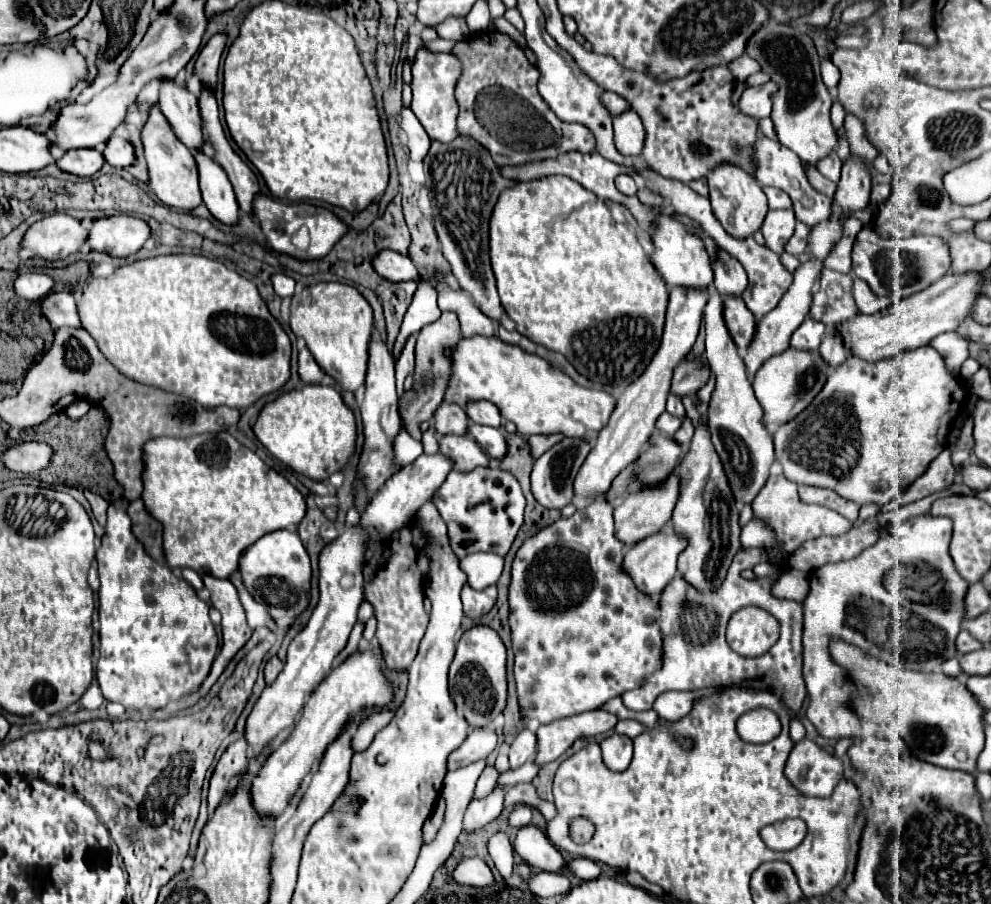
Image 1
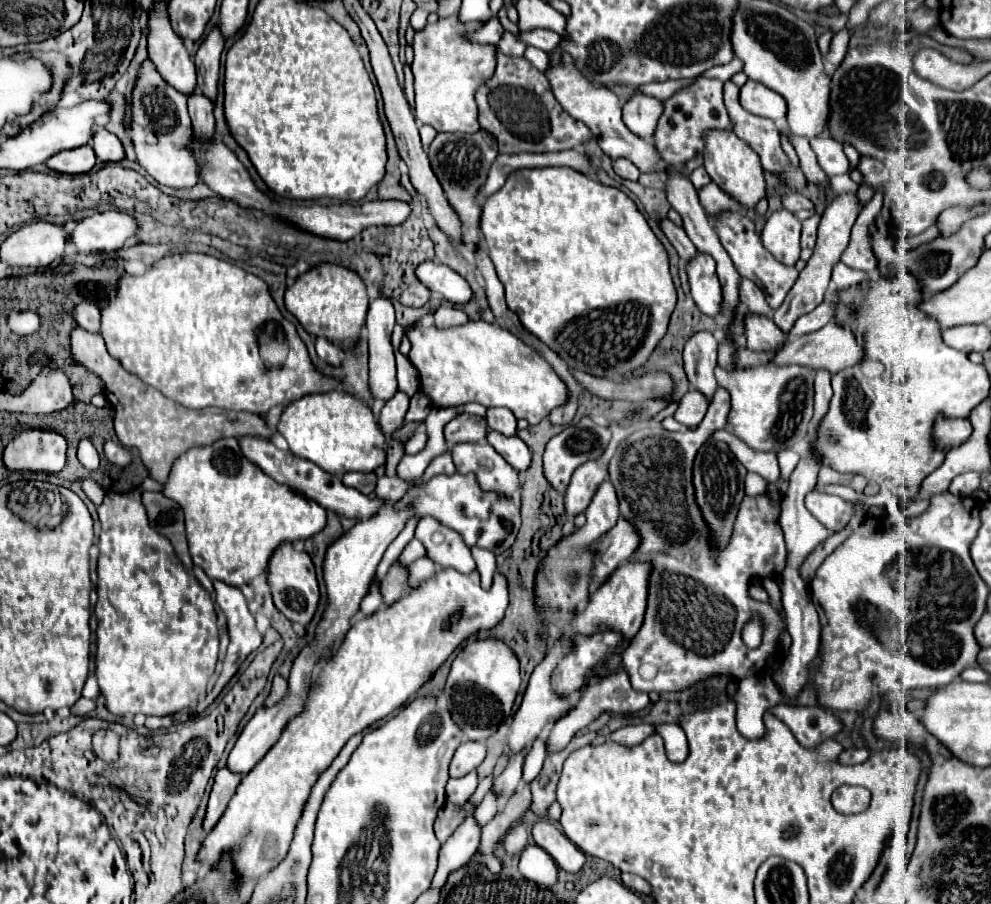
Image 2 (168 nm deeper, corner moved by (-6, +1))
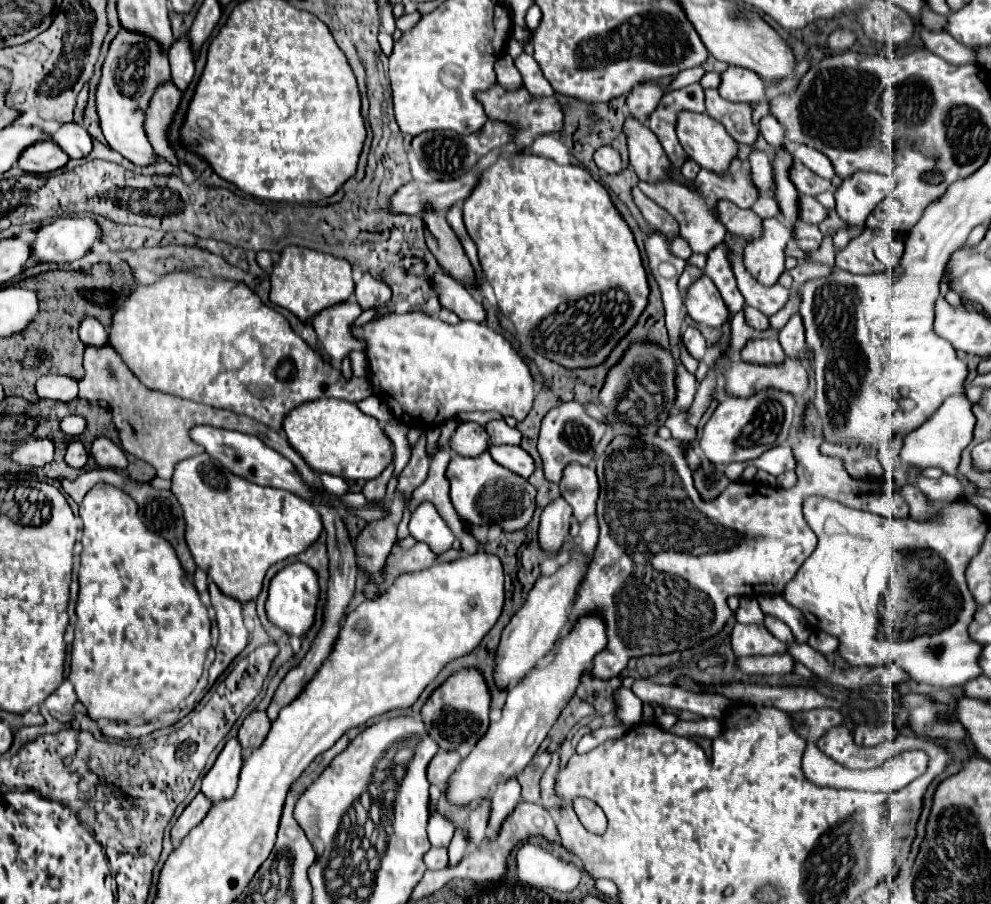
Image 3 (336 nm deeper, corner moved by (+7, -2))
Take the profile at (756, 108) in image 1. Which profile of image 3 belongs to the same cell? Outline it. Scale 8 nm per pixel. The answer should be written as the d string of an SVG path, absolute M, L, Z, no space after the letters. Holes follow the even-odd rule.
M729 67L725 73L721 73L719 95L733 103L749 103L755 123L769 115L769 99L765 95L765 85L753 71Z

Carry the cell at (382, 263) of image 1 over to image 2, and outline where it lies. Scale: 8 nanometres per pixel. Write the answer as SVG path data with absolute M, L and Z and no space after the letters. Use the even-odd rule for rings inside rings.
M422 262L416 268L416 276L424 286L442 294L444 300L452 304L468 304L472 300L470 284L458 272L440 262Z

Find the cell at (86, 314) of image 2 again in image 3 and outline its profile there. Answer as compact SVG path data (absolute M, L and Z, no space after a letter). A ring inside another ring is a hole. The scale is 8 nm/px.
M85 317L81 321L79 337L85 345L107 345L107 331L95 317Z

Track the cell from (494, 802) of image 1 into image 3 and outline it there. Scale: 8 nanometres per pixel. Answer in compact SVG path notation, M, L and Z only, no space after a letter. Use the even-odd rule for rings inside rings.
M431 847L427 853L425 853L425 865L427 869L445 869L447 863L449 863L449 857L447 857L447 847Z

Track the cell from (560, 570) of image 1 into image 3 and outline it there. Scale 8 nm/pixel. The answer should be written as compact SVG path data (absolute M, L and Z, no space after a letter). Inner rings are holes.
M573 463L567 467L561 483L561 495L573 507L573 515L579 523L583 523L589 515L595 515L595 505L599 497L599 483L595 469Z

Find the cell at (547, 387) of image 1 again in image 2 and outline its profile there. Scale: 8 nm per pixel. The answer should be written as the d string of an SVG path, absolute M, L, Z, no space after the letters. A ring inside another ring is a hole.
M470 320L464 326L452 328L410 324L404 328L404 334L412 344L408 360L418 370L420 390L436 408L462 406L468 402L478 402L486 408L504 406L516 418L524 418L534 426L568 398L566 384L552 372L550 364L498 324L484 320Z

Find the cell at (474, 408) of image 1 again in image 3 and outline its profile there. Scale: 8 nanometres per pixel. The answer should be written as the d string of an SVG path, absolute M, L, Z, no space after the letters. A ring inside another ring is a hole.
M497 419L497 421L489 421L485 425L487 429L487 435L489 435L489 443L491 445L519 445L519 431L505 425L503 419Z

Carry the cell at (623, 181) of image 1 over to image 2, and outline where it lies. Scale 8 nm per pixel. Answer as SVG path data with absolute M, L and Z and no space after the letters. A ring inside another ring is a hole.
M624 158L614 160L612 168L614 168L614 172L616 172L620 178L626 178L626 180L638 180L640 170L638 170L630 160L624 160Z

